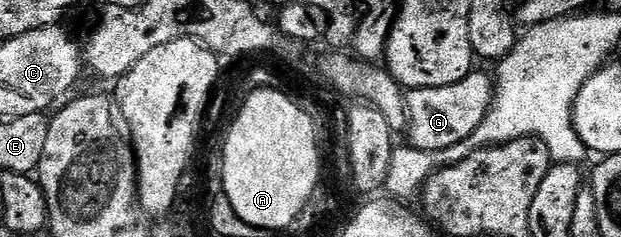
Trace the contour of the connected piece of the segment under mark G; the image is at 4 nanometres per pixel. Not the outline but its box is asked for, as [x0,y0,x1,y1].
[406,71,494,151]

